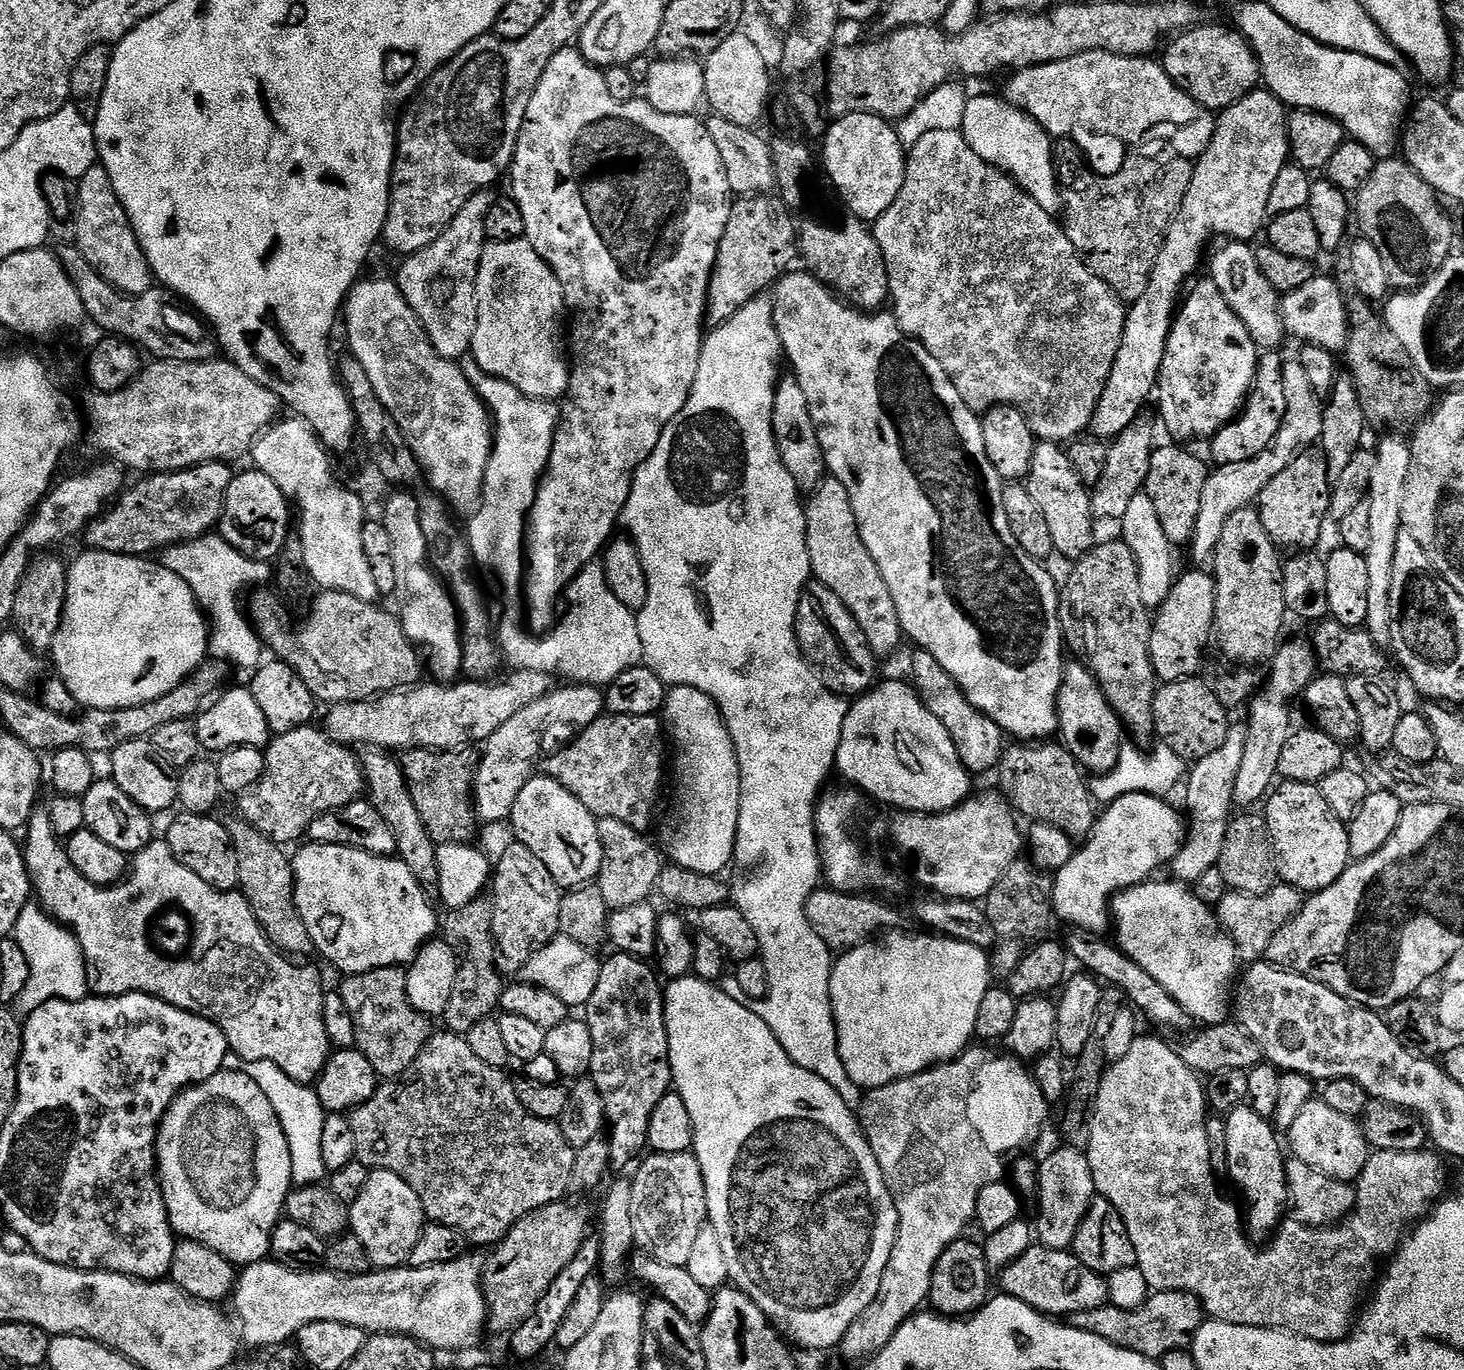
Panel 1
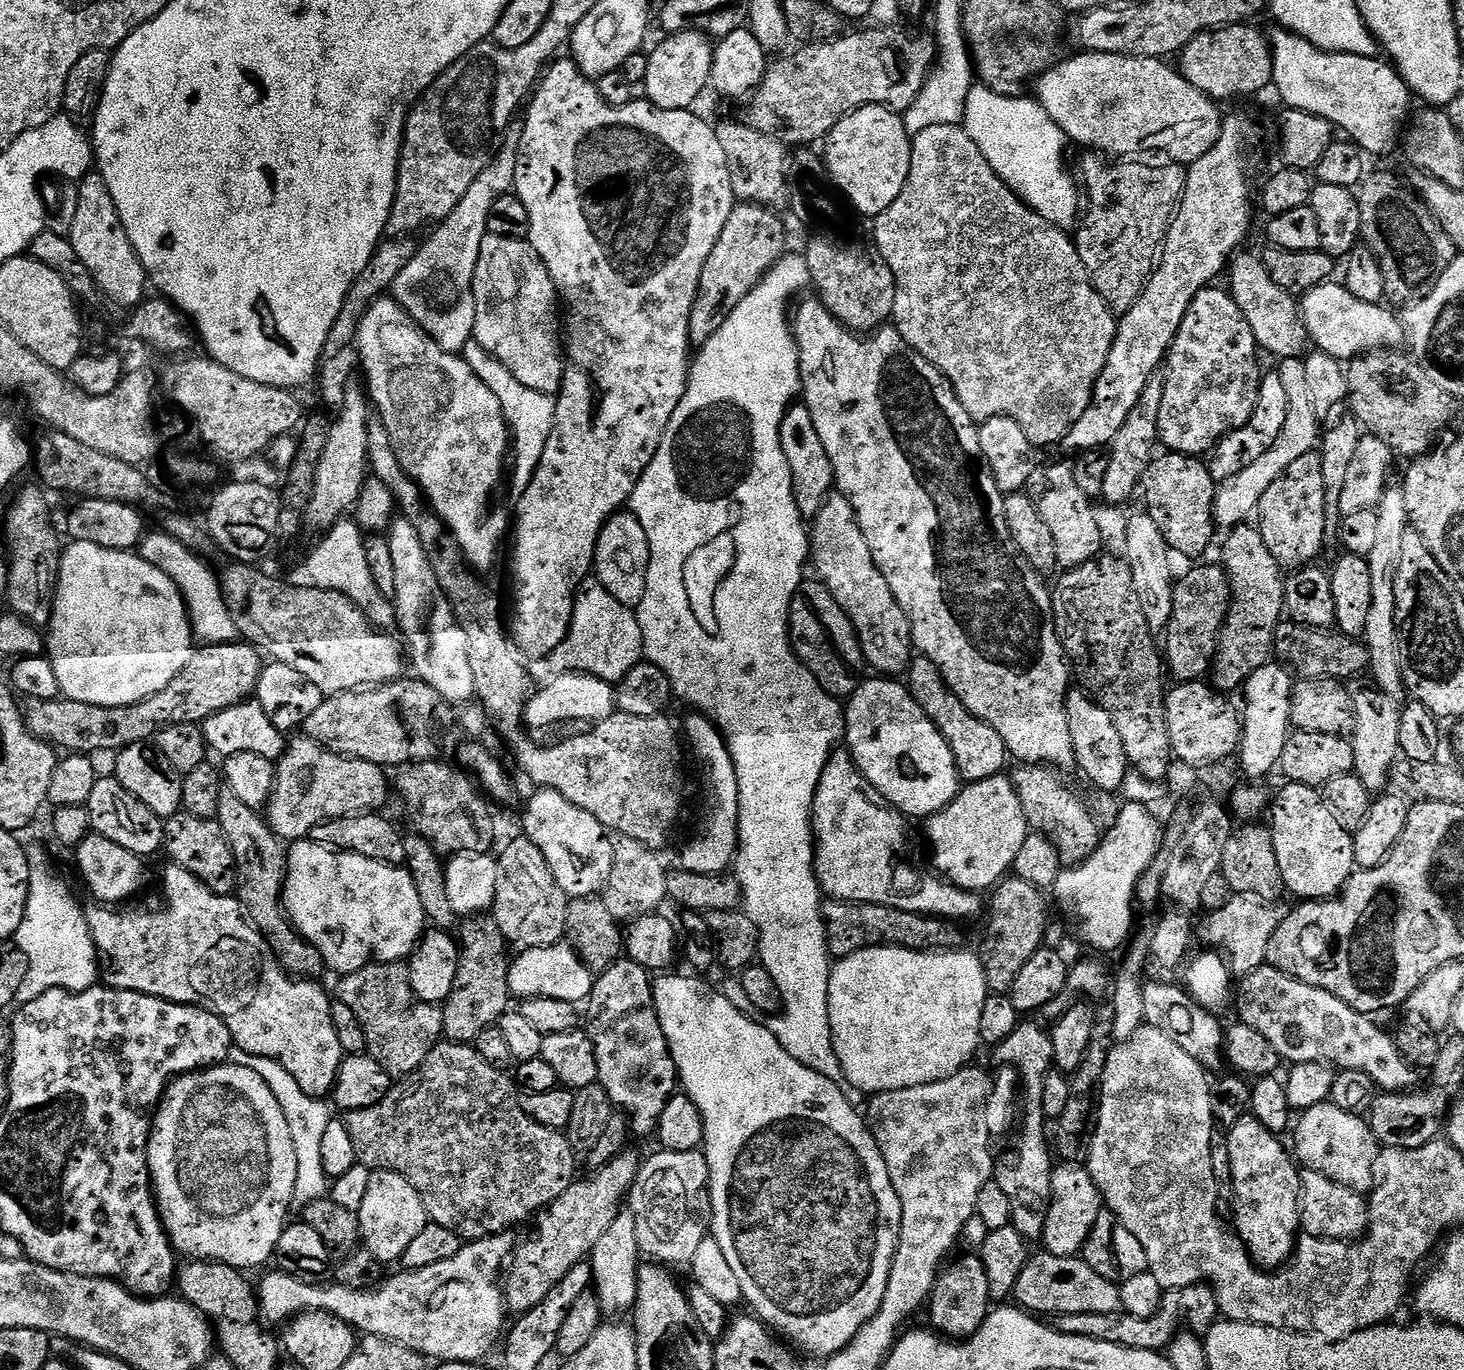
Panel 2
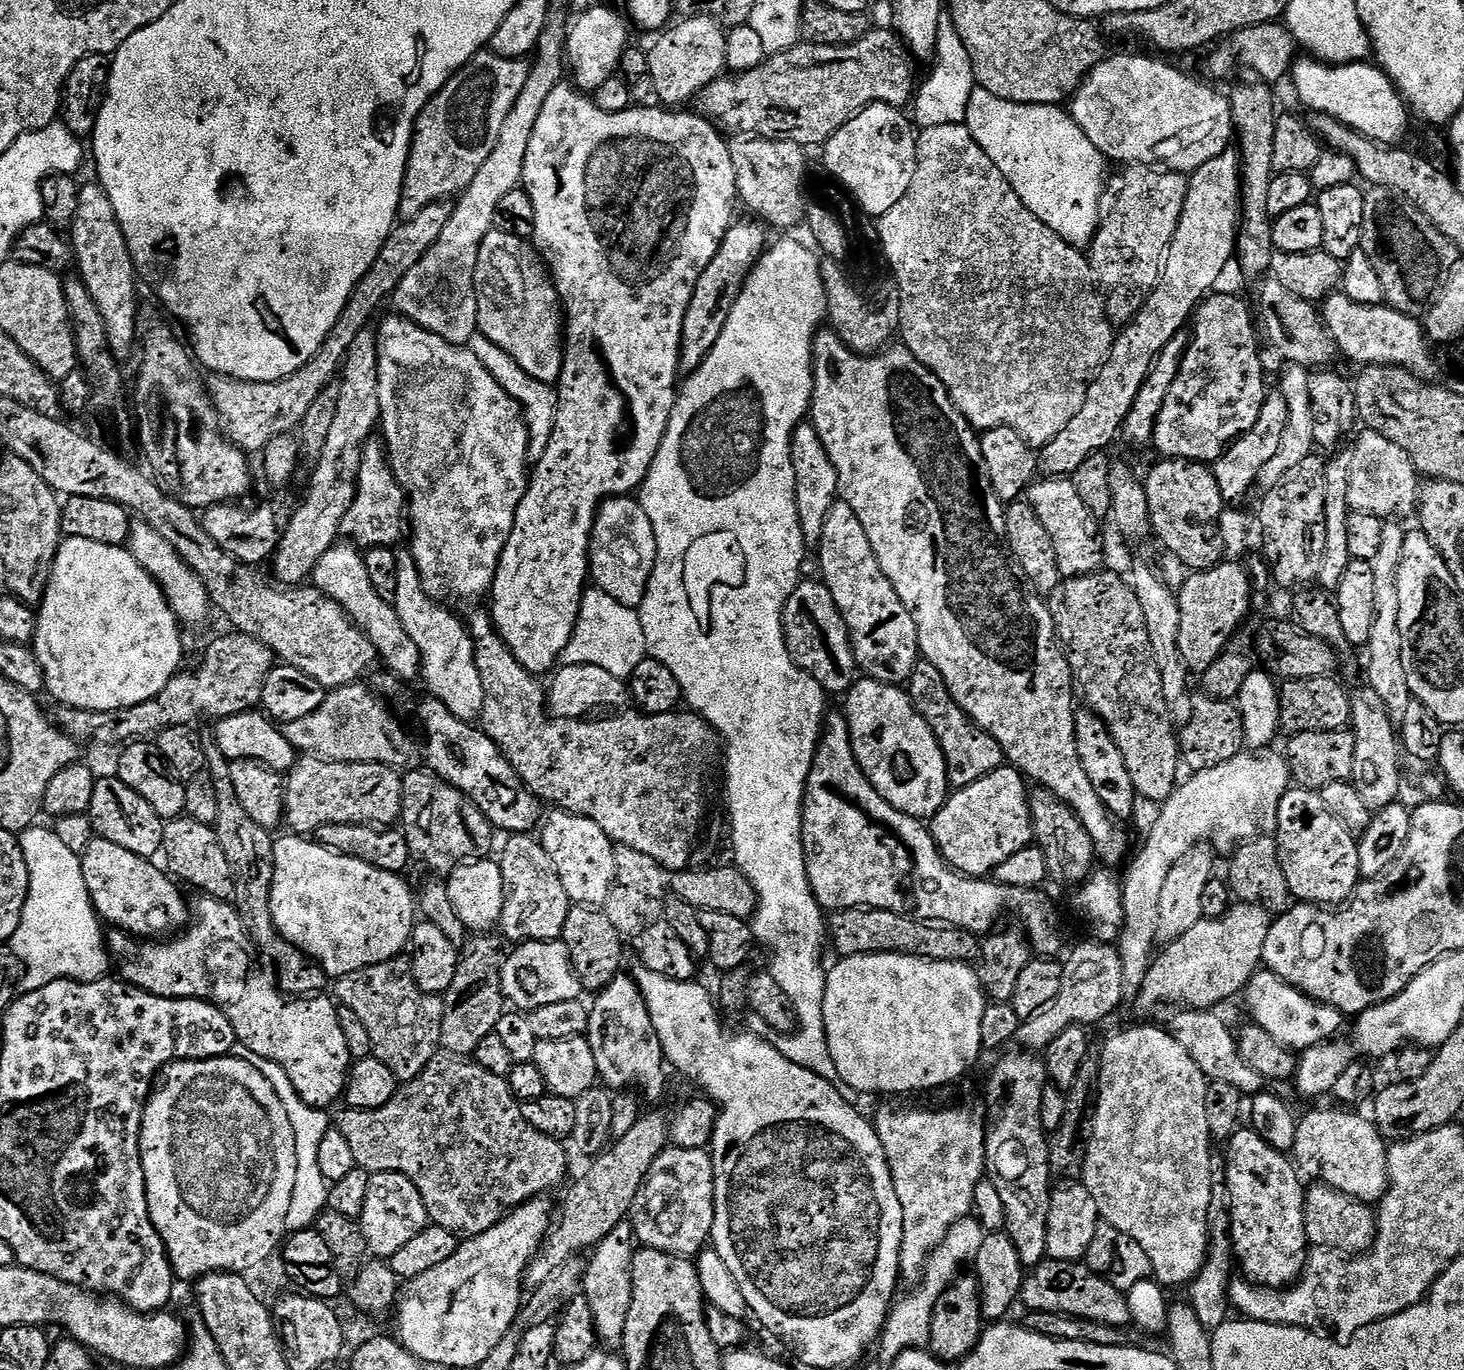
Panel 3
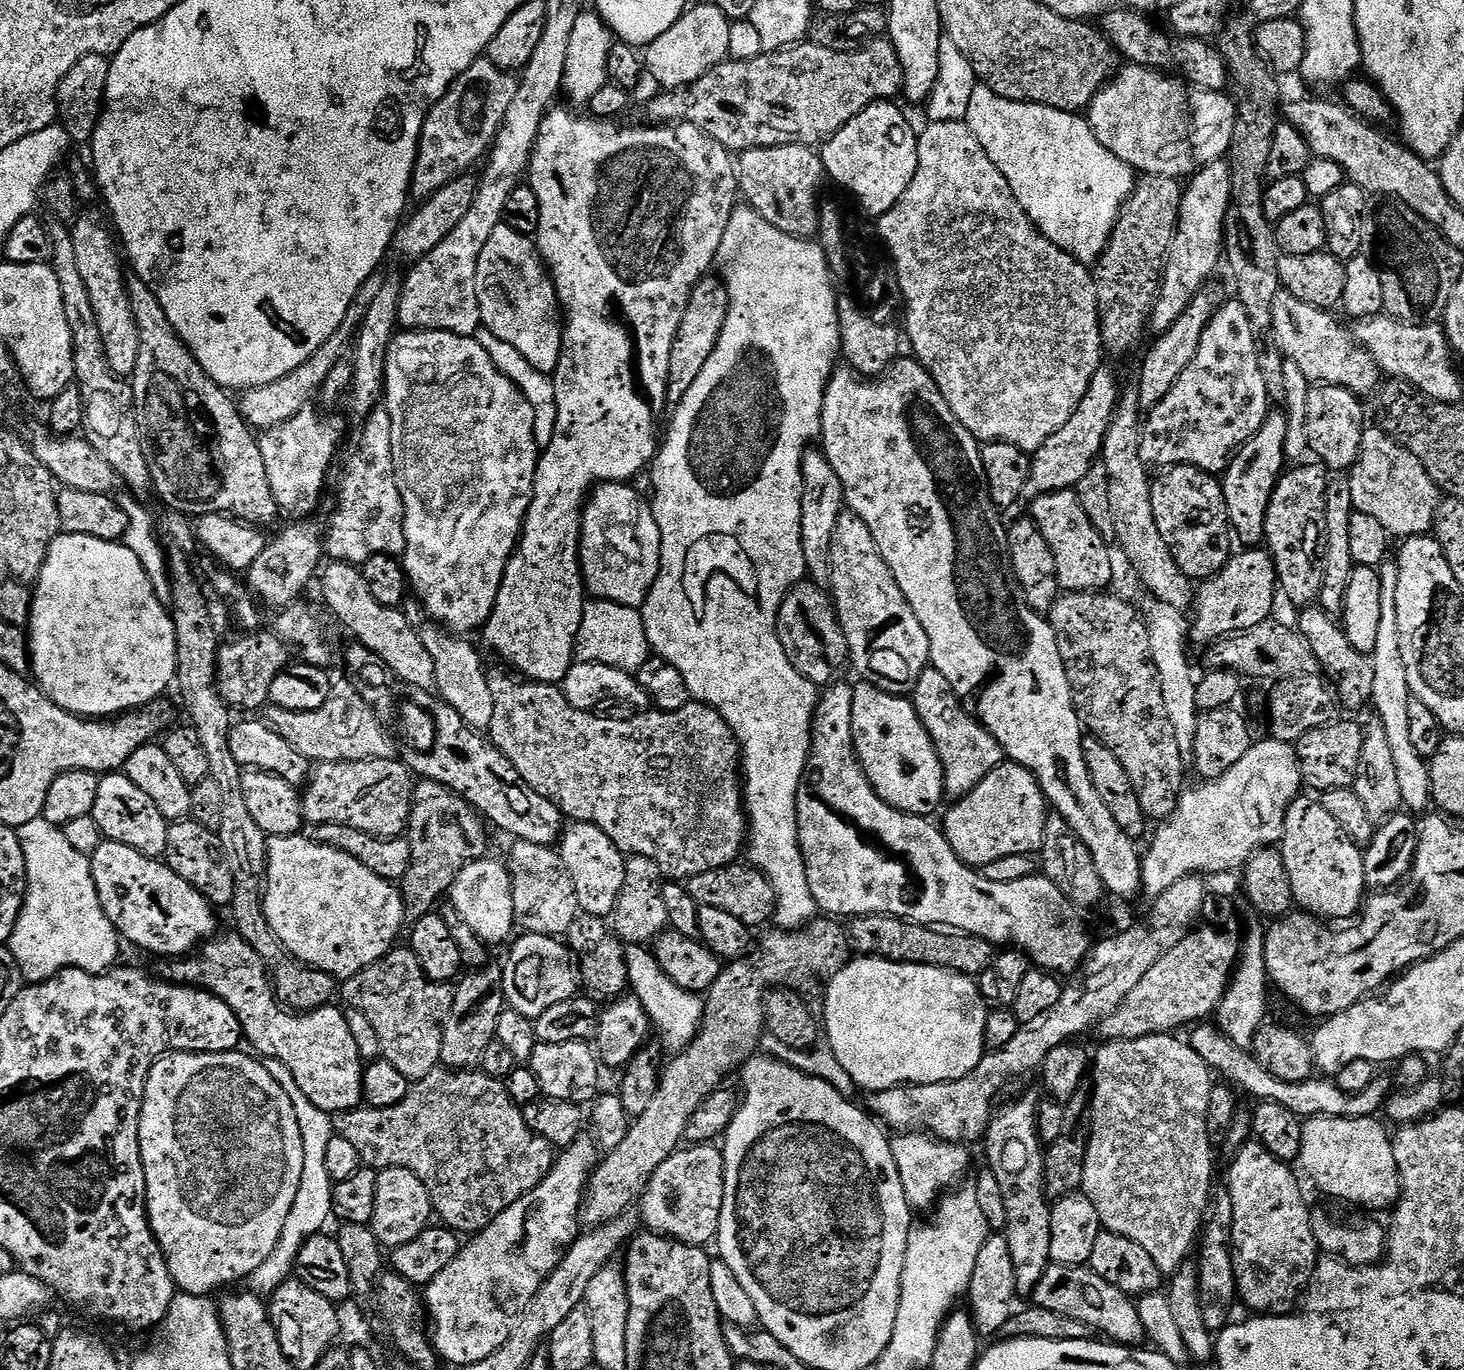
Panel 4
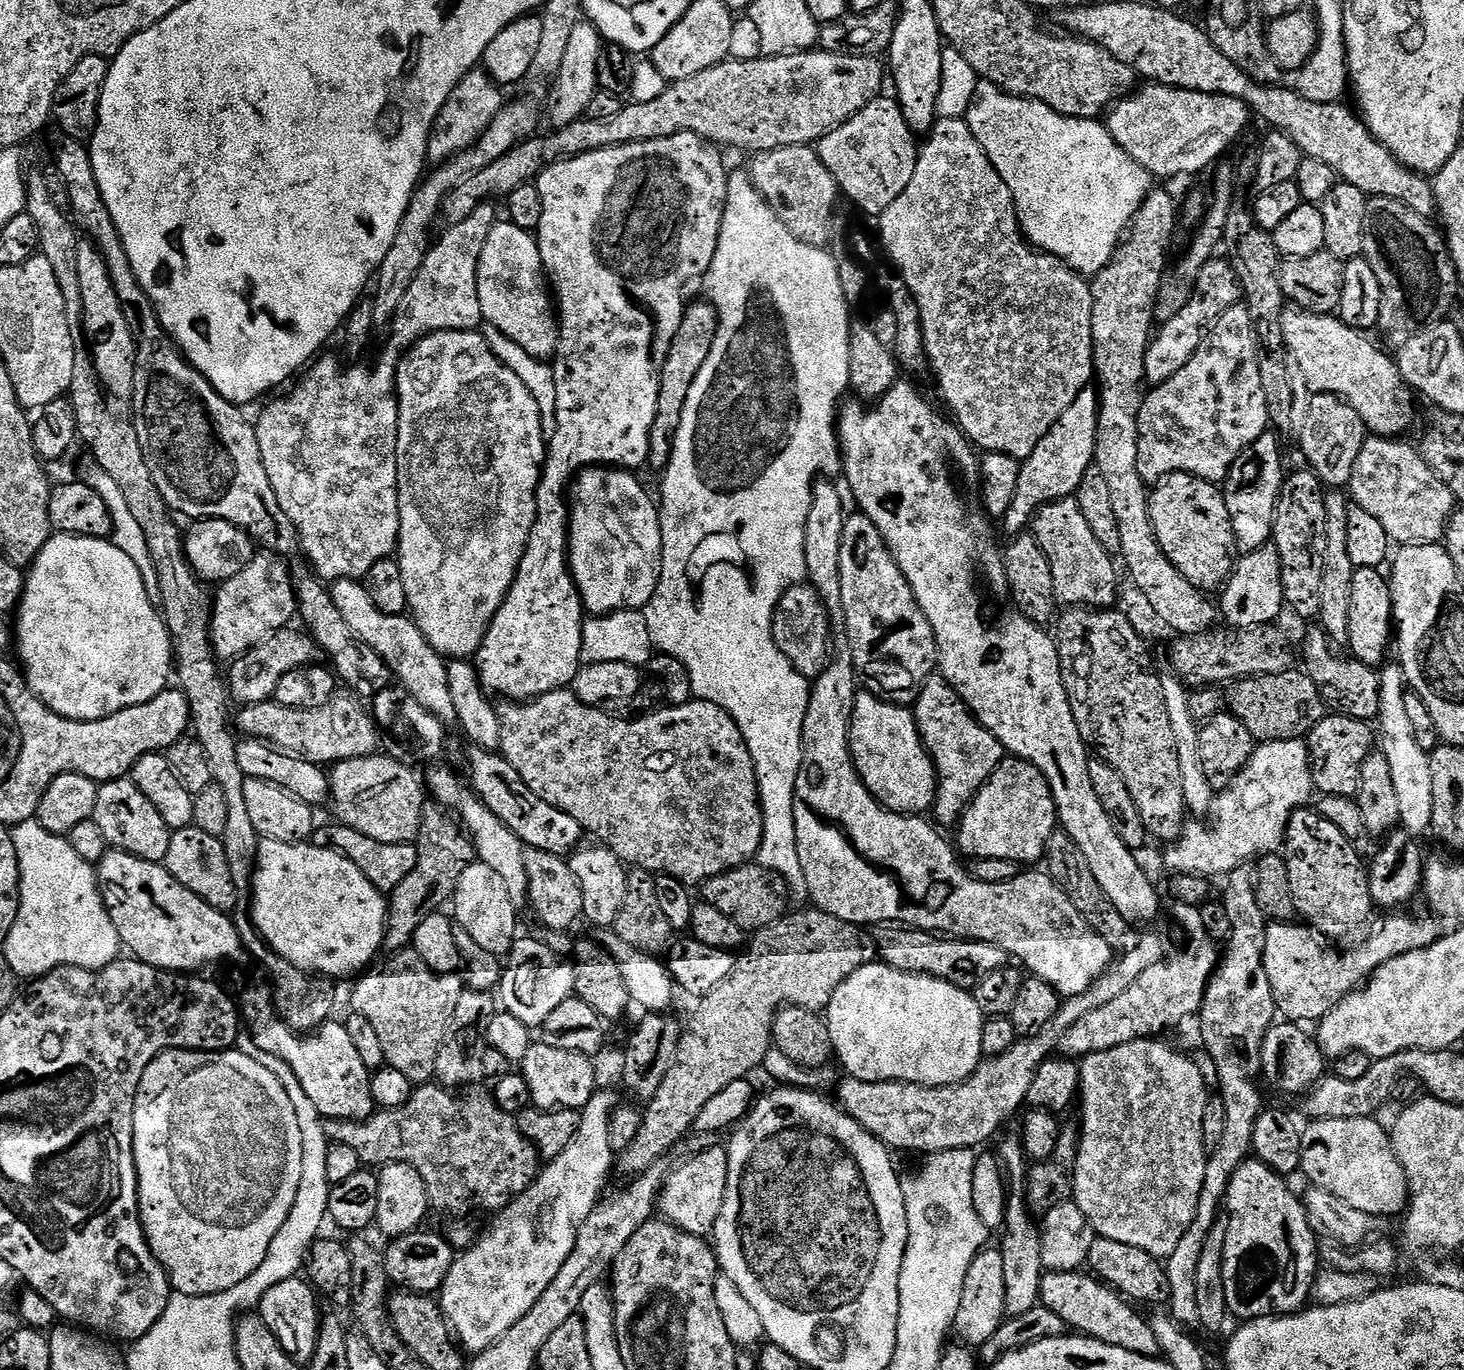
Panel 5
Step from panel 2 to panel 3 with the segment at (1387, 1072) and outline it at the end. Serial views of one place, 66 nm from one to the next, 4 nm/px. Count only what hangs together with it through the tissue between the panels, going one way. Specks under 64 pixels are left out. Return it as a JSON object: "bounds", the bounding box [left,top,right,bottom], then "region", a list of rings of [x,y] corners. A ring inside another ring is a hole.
{"bounds":[1242,970,1346,1054],"region":[[[1257,970],[1247,988],[1242,993],[1242,1001],[1248,1007],[1251,1023],[1257,1024],[1274,1042],[1291,1048],[1299,1054],[1319,1044],[1331,1041],[1341,1035],[1340,1027],[1346,1023],[1343,1012],[1312,1000],[1306,993],[1290,986],[1278,974],[1267,970]]]}

